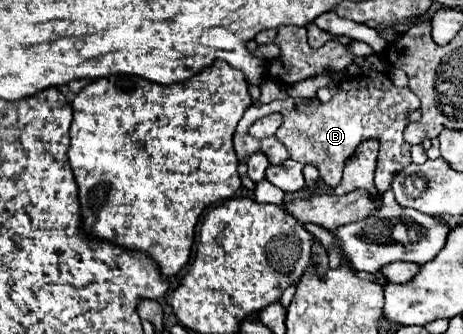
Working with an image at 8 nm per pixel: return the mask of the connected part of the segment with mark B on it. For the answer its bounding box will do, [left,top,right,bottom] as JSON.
[276,72,420,194]

